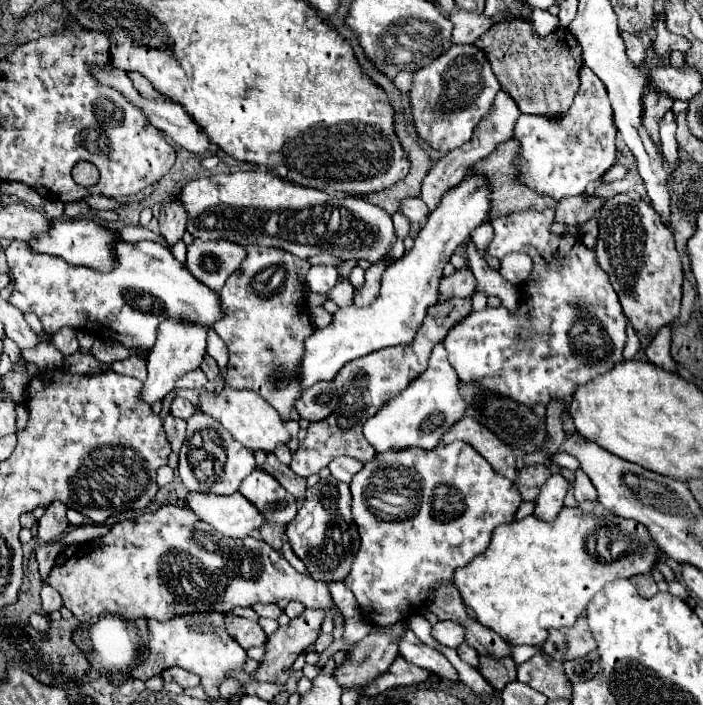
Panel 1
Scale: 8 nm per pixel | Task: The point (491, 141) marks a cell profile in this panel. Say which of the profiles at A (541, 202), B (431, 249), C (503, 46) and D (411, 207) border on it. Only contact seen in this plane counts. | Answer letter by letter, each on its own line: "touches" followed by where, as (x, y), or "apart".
A: touches (491, 152)
B: touches (448, 189)
C: touches (512, 98)
D: touches (425, 203)

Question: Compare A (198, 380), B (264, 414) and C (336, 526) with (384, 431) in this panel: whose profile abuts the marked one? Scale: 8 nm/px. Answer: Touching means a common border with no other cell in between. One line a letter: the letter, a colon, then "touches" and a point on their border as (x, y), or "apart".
A: apart
B: apart
C: apart

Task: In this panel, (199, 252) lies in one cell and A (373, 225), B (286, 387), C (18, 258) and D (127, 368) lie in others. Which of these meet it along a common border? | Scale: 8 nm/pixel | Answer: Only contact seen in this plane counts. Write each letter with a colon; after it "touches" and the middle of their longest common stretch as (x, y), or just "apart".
A: touches (220, 239)
B: touches (235, 270)
C: touches (199, 280)
D: apart

